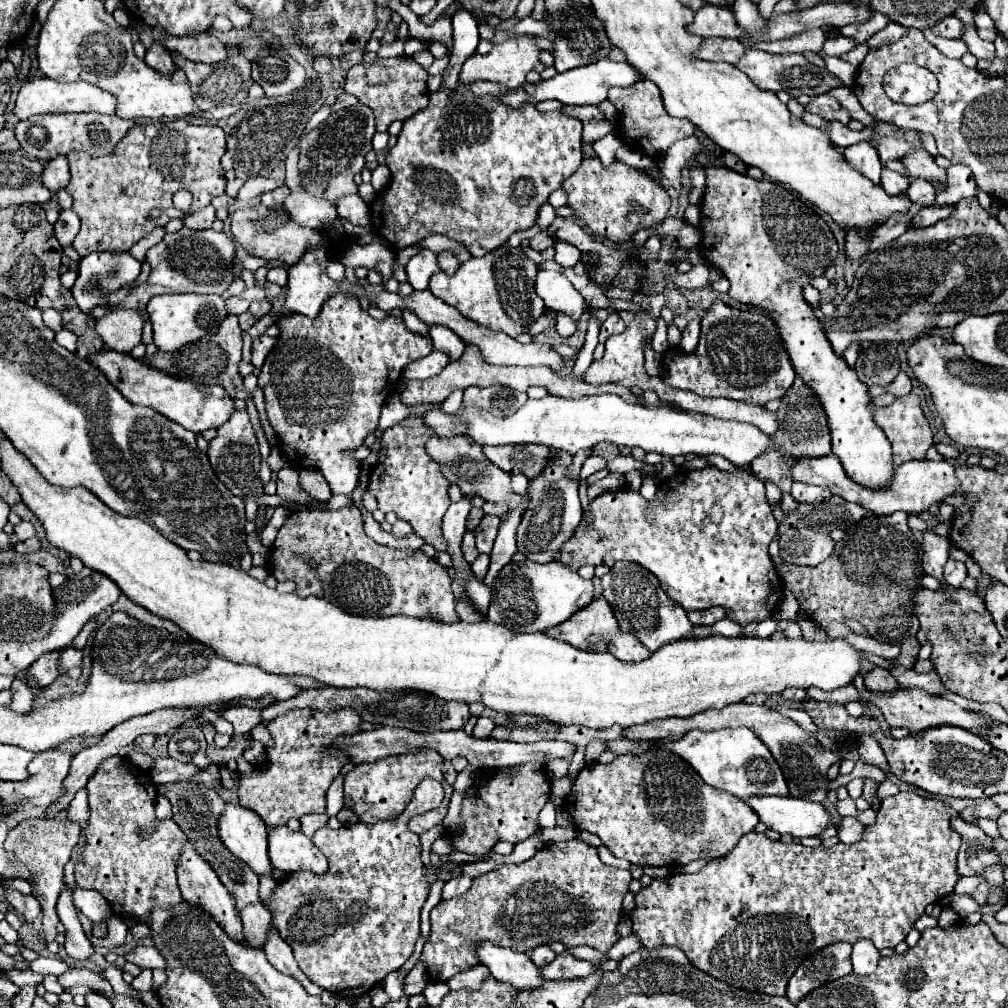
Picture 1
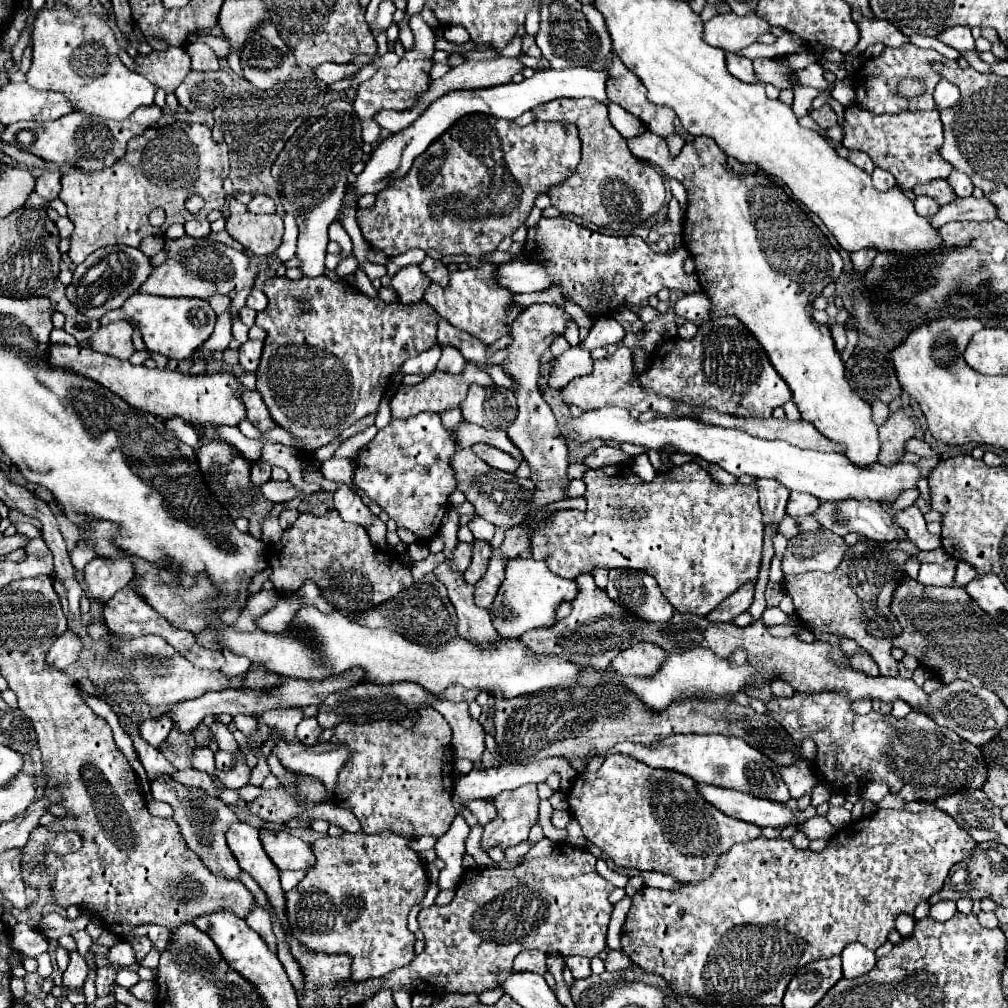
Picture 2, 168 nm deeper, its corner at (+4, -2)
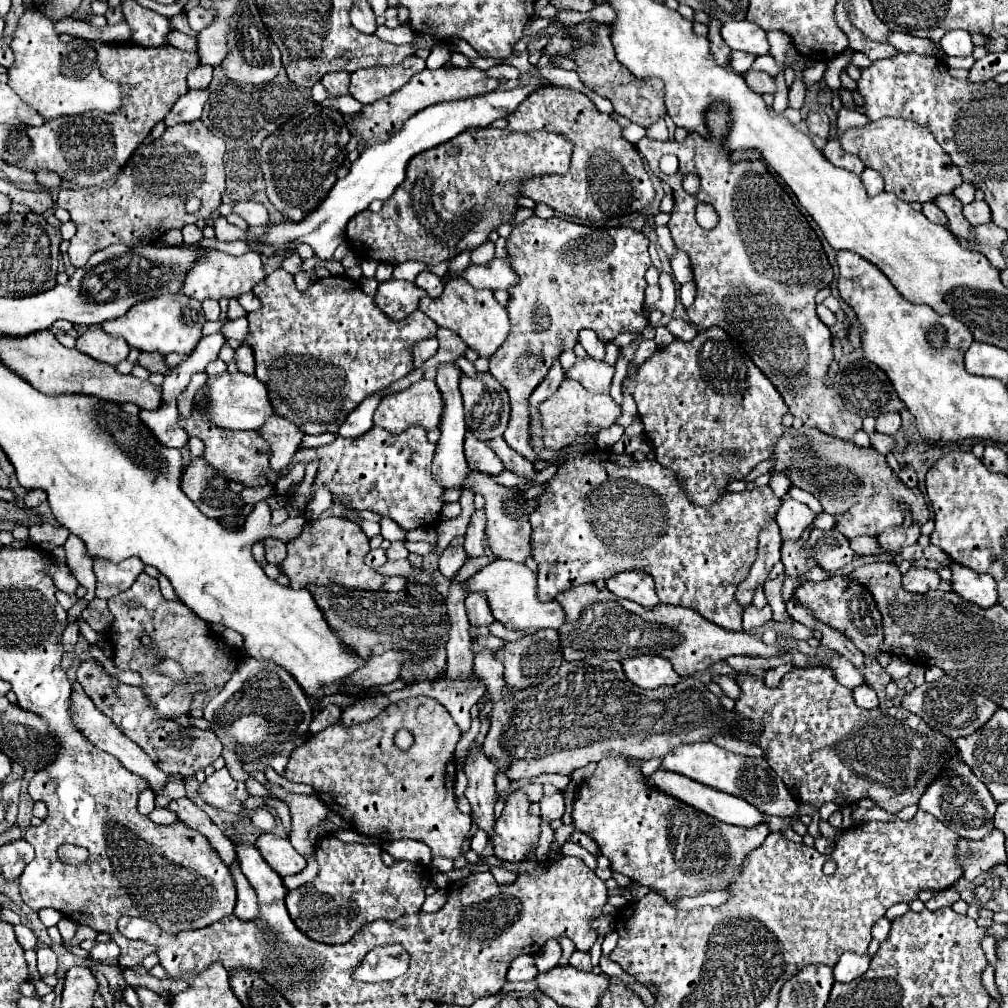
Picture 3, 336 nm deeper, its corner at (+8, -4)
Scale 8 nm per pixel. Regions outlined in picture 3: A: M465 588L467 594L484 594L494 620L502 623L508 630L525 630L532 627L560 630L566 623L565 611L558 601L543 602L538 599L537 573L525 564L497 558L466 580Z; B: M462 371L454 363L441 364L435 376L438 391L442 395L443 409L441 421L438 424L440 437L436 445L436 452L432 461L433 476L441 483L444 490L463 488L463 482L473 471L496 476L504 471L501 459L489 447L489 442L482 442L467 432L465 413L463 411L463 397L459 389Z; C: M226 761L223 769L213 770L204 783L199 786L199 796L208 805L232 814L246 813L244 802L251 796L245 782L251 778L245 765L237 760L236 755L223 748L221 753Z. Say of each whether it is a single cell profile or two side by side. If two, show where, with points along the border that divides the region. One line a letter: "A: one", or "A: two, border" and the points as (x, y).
A: one
B: two, border (467, 432), (463, 439), (463, 451), (465, 461), (470, 470)
C: two, border (225, 765), (227, 771), (236, 780), (244, 782)

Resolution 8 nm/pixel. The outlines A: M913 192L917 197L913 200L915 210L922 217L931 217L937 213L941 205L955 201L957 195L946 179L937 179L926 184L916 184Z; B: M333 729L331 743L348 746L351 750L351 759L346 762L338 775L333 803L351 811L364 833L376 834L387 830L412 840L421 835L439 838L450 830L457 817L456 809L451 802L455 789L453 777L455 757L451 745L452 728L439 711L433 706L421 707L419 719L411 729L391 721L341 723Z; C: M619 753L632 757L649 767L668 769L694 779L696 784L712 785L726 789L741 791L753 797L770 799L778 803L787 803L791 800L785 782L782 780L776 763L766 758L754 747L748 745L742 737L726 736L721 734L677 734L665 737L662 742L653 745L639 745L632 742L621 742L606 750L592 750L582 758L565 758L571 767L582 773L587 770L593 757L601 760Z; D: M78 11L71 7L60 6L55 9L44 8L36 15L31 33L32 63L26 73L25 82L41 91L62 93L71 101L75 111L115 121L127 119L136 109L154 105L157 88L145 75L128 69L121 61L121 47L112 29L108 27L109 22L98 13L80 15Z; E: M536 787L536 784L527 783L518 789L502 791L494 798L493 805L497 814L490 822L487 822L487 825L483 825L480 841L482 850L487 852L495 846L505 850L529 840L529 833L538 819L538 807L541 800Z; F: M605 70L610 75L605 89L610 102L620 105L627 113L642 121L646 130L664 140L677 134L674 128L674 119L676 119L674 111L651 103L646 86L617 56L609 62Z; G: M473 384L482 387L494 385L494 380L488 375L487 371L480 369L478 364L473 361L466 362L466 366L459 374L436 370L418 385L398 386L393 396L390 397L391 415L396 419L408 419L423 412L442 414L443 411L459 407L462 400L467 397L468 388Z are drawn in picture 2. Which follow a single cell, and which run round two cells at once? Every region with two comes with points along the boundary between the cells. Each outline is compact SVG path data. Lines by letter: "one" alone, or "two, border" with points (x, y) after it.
A: two, border (917, 195), (926, 194), (931, 196), (940, 206)
B: one
C: one
D: one
E: one
F: one
G: one

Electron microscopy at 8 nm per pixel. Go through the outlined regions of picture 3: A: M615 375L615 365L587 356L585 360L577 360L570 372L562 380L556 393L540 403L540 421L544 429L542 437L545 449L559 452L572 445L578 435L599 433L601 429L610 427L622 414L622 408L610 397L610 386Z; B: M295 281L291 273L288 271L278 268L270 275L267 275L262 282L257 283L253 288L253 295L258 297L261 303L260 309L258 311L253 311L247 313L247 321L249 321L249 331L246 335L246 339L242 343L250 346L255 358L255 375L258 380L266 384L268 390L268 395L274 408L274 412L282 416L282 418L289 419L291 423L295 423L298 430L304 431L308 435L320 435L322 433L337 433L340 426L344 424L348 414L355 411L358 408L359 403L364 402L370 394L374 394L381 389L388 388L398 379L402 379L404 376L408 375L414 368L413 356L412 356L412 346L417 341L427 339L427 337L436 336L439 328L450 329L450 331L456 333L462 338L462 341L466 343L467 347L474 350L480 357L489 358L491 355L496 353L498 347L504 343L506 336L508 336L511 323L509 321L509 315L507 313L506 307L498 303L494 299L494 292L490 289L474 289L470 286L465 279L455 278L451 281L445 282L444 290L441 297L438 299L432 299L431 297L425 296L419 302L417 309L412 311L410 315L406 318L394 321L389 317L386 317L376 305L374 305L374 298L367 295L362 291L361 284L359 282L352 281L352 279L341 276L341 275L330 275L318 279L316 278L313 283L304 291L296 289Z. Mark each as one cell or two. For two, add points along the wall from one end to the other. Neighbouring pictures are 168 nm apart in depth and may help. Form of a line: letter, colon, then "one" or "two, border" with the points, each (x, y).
A: two, border (566, 377), (577, 380), (587, 390), (608, 394)
B: two, border (417, 309), (419, 308), (438, 328)

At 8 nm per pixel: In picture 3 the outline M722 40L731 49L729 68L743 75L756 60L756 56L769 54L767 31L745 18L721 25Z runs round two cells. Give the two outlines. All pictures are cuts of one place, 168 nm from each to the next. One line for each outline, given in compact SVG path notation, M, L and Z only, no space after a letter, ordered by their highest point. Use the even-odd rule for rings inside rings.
M745 18L732 20L721 25L722 40L727 43L731 50L746 51L751 55L769 54L767 31Z
M731 50L731 58L728 67L736 73L739 73L739 75L743 75L746 71L750 70L750 67L756 60L756 56L757 55L746 53L746 51Z

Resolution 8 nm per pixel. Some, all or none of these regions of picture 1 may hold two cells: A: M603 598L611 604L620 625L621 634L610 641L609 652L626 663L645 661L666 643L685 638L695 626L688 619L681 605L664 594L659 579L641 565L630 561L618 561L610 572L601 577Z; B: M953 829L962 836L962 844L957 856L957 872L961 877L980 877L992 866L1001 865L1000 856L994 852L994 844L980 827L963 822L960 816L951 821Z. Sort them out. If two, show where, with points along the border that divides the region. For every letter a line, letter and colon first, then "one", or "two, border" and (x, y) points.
A: two, border (622, 633), (633, 634), (653, 651)
B: one

